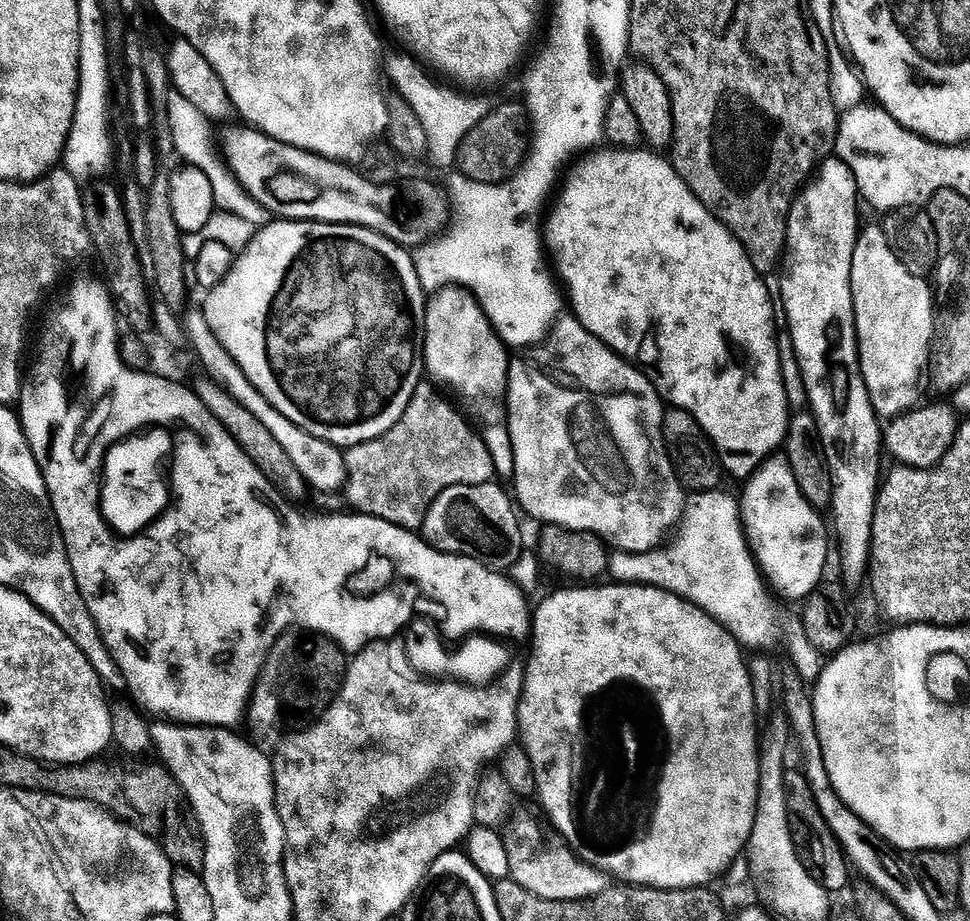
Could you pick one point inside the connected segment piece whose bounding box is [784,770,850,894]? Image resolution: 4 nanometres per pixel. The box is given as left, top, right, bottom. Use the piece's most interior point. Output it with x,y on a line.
814,842

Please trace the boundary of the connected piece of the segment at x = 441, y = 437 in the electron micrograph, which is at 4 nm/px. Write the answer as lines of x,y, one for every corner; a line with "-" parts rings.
422,382
418,390
414,390
414,398
410,398
410,406
406,406
406,414
398,418
394,427
386,430
386,434
344,452
346,483
342,492
343,495
348,495
349,502
356,507
353,509
359,515
382,518
399,528
420,530
424,527
424,519
434,498
438,498
442,490
450,490
450,486
478,486
493,483
496,471
494,462
490,458
490,450
486,450
483,436
439,394
441,395
435,383

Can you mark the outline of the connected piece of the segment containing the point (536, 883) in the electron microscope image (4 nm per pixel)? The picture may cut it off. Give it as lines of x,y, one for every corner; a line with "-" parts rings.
524,822
517,826
516,833
507,841
511,879
518,882
530,894
554,902
567,900
589,900
610,887
610,877
601,868
588,864
571,844
563,838
544,841
544,832
536,824

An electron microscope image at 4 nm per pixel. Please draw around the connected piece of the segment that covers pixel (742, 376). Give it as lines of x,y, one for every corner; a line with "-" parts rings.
604,146
599,150
589,151
587,155
583,157
585,160
582,161
581,164
573,166
572,173
569,174
568,181
564,184
564,193
556,200
556,209
553,210
552,217
548,220
548,248
552,251
553,258
556,259
556,268
560,271
560,276
564,279
565,286
568,287
568,296
572,299
572,308
570,308
571,315
580,320
587,332
597,336
597,338
599,338
608,348
611,348
616,355
623,356
630,364
635,364
636,367
643,372
646,379
656,387
656,392
660,395
661,400
667,402
673,408
681,408
689,412
698,422
698,426
702,426
704,433
711,438
712,444
716,447
716,453
720,456
720,462
725,473
727,473
729,477
733,476
734,479
740,480
739,482
746,482
760,469
760,465
783,445
784,437
788,435
788,421
790,419
790,407
788,408
789,389
785,385
783,372
780,369
782,353
780,353
779,346
776,345
778,329
773,320
770,294
767,293
767,288
764,285
765,277
754,270
754,266
750,262
746,249
728,233
726,226
722,226
722,222
718,222
709,214
706,210
706,206
702,206
702,202
698,202
698,198
692,193
690,186
686,186
686,182
682,182
682,178
676,172
676,169
672,167
671,163
669,163
665,157
663,160
660,156
663,155
657,154
652,150
633,150
631,148
613,148
611,146

